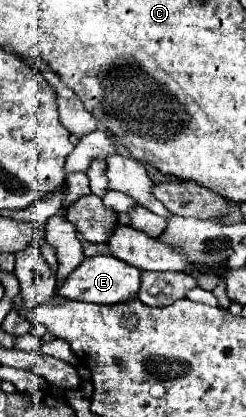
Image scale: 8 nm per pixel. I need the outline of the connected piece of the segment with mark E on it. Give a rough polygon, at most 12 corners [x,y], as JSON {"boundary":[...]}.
{"boundary":[[85,257],[55,289],[85,303],[137,297],[141,269]]}

